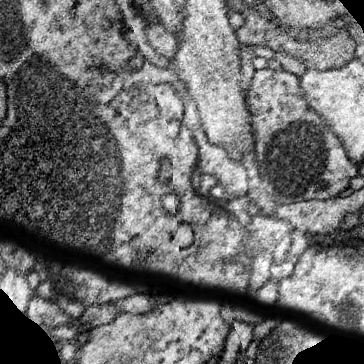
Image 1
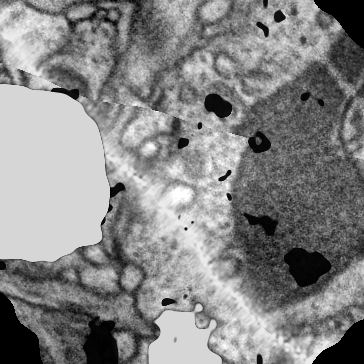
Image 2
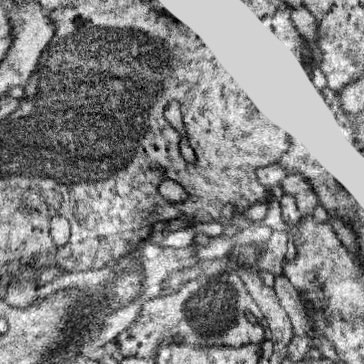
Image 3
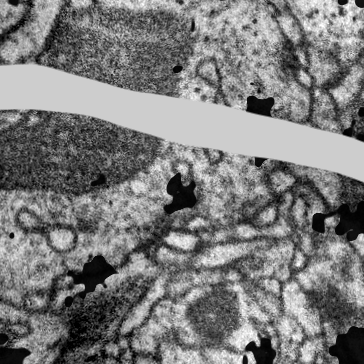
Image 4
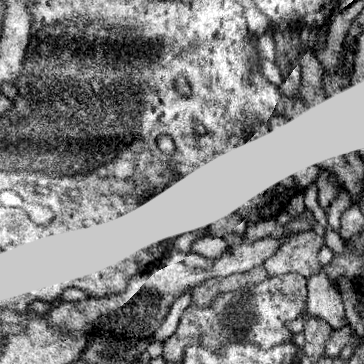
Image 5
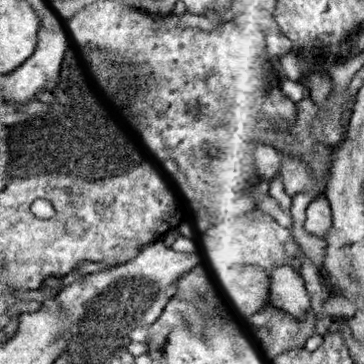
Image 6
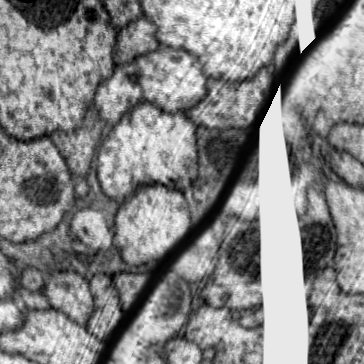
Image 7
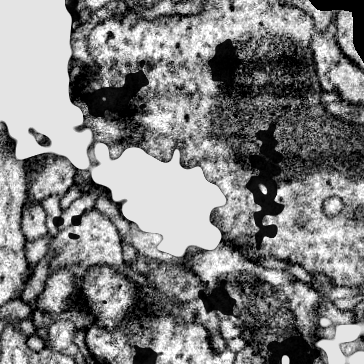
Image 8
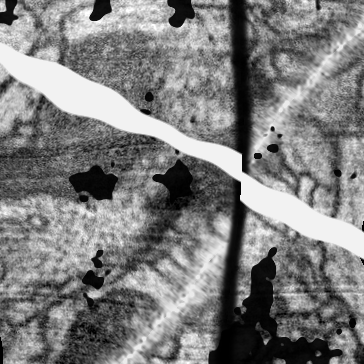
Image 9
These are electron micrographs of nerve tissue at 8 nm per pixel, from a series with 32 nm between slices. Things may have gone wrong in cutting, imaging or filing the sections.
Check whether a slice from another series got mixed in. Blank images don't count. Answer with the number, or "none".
7

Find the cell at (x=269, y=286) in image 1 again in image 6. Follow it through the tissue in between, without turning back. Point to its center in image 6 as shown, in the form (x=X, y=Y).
(x=297, y=176)

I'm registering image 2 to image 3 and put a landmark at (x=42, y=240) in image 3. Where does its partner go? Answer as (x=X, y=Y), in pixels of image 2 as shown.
(x=235, y=46)

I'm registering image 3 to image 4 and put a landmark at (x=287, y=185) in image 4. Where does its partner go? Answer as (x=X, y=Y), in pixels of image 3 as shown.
(x=275, y=180)

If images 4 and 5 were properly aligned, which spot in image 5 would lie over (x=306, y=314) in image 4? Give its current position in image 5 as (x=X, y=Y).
(x=331, y=307)

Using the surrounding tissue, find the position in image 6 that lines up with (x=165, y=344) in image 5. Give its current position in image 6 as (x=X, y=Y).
(x=146, y=330)

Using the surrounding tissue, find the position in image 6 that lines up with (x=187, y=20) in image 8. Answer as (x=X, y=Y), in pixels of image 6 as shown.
(x=165, y=36)

